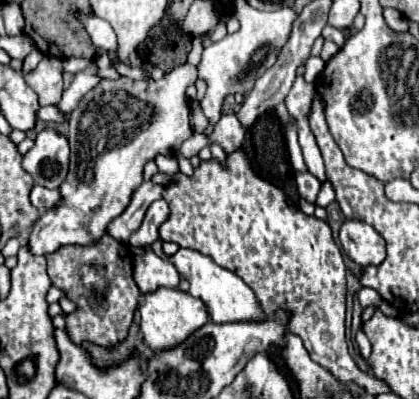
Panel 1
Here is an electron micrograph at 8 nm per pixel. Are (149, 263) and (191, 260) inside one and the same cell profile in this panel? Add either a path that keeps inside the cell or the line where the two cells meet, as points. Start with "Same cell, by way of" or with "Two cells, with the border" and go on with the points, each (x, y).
Two cells, with the border (148, 247), (151, 248), (159, 257), (165, 258), (167, 261), (170, 261), (175, 266), (175, 269), (177, 269), (179, 275), (182, 278)

